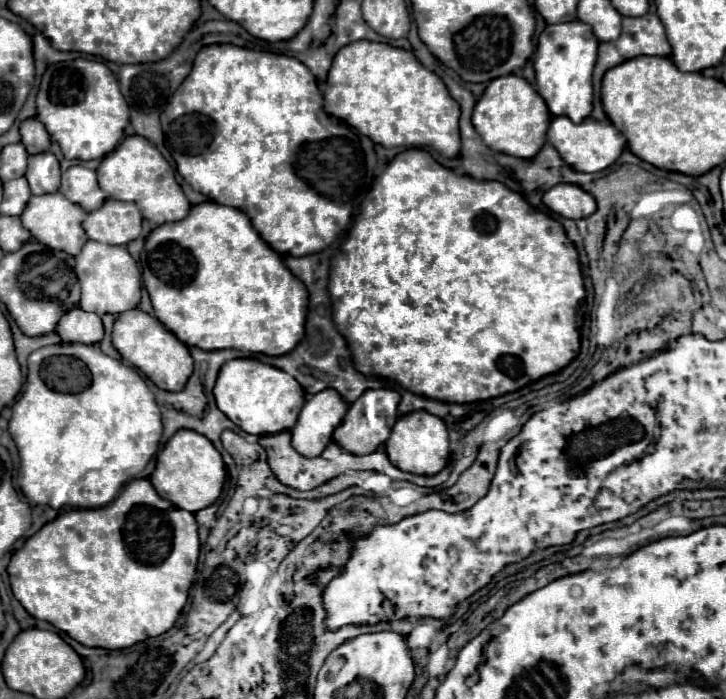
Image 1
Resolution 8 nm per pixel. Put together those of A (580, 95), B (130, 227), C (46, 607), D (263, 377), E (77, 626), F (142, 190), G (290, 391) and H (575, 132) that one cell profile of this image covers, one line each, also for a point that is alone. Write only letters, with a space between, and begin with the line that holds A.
A
B
C E
D G
F
H

